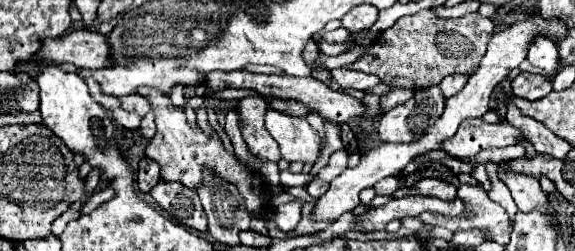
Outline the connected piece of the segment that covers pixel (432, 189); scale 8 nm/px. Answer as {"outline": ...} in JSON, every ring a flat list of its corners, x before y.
{"outline":[[421,179,413,187,403,187,398,189,393,198,399,199,409,197,409,195,421,195,421,197,437,197,443,201,455,201,457,197,457,187,453,183,441,181,441,179]]}

